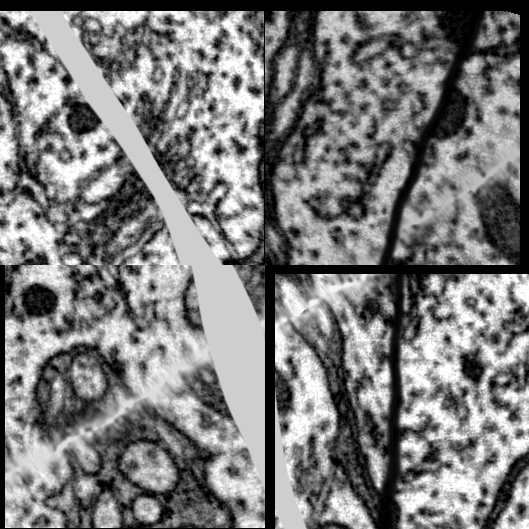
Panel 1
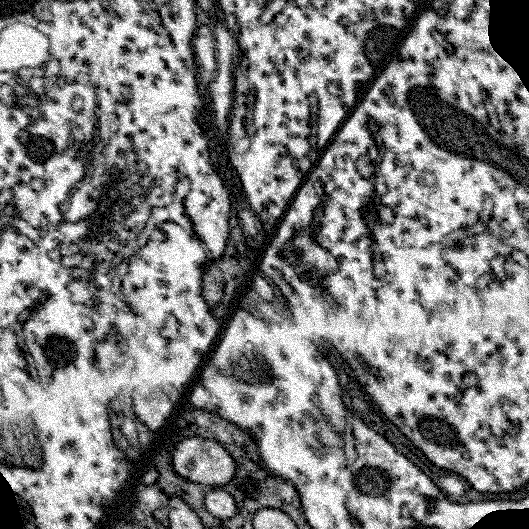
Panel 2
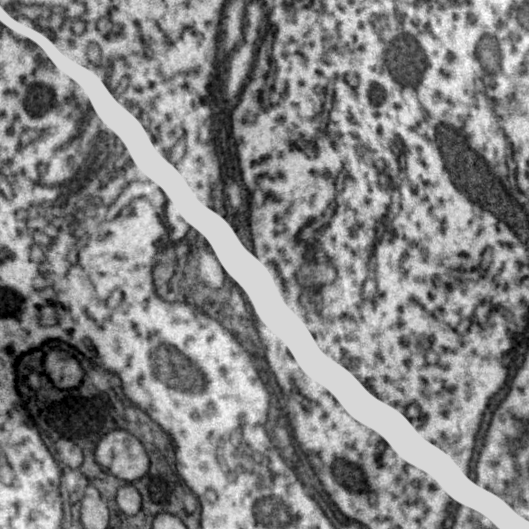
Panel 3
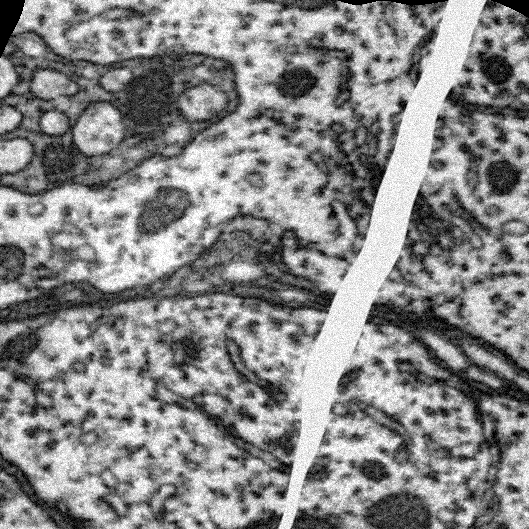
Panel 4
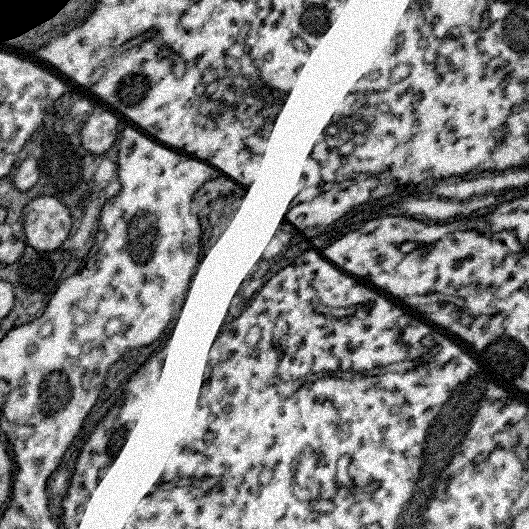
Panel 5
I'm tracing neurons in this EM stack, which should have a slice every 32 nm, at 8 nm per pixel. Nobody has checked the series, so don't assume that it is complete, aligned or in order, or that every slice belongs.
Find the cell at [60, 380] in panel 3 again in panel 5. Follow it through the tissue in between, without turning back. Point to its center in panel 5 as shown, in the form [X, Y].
[100, 131]

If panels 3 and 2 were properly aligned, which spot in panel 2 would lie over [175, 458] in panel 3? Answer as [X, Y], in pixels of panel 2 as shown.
[258, 452]

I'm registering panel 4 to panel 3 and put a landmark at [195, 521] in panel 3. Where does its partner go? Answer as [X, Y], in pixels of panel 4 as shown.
[17, 185]

